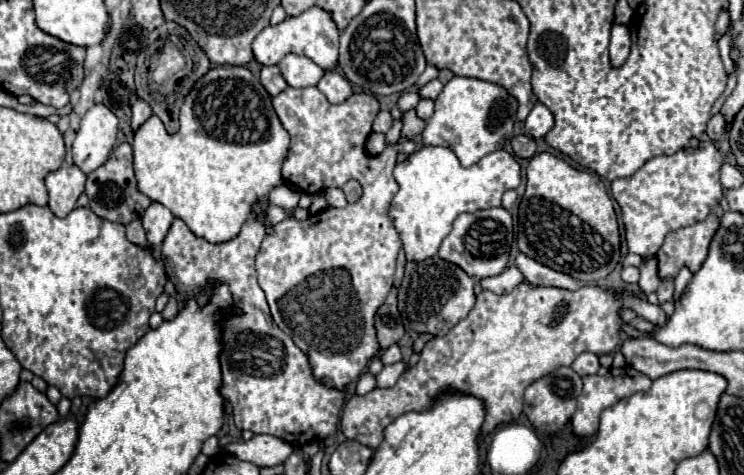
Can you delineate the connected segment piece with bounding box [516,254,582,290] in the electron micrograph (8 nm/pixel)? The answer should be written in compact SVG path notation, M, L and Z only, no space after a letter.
M518 254L516 266L524 274L524 278L534 286L556 286L556 288L564 288L564 290L578 290L582 286L570 274L556 272L556 270L528 258L526 254Z

